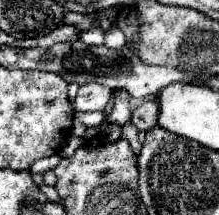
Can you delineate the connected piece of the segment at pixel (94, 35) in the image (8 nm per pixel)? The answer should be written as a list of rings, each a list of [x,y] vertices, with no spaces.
[[[99,26],[81,32],[81,40],[83,40],[85,44],[103,44],[103,36],[105,36],[105,32],[103,32]]]

